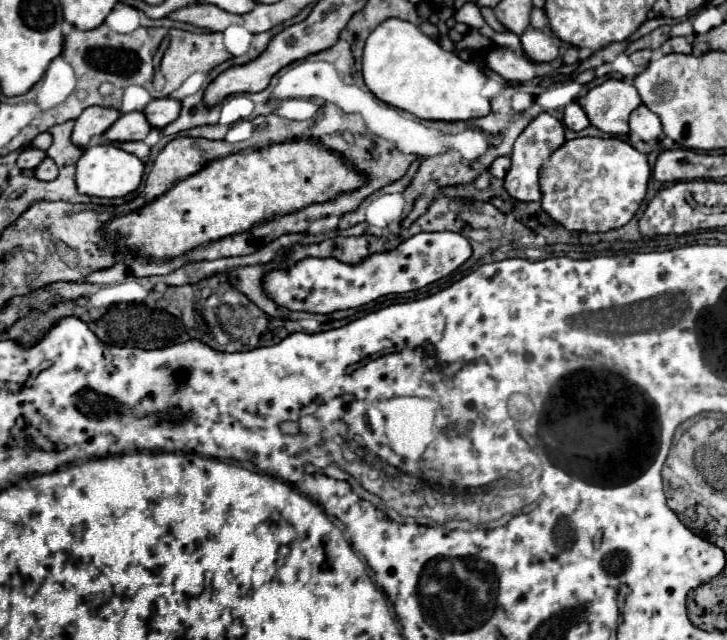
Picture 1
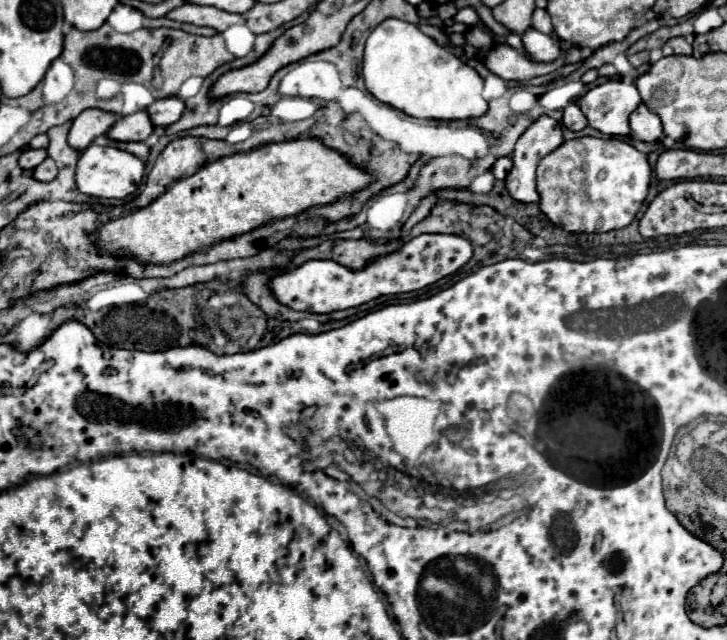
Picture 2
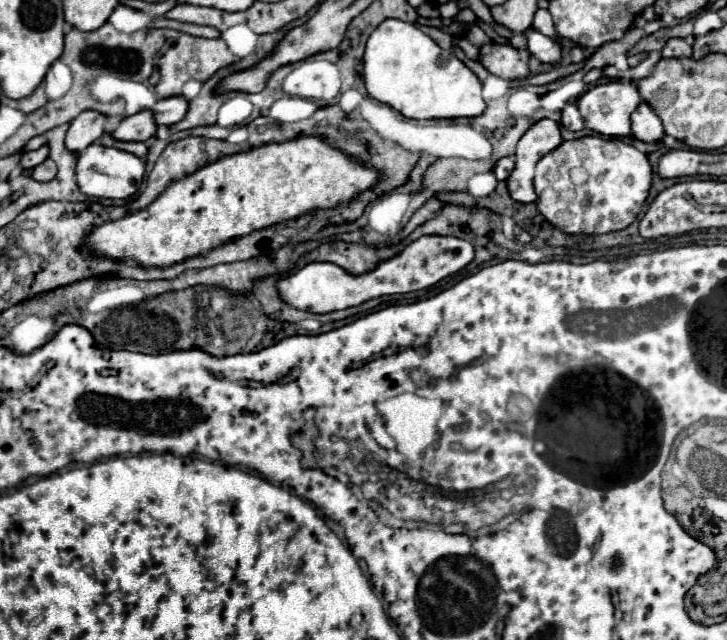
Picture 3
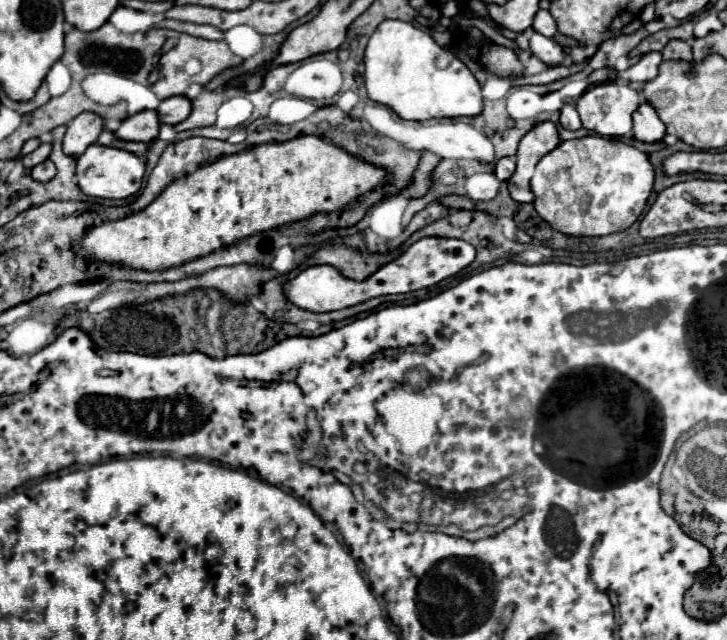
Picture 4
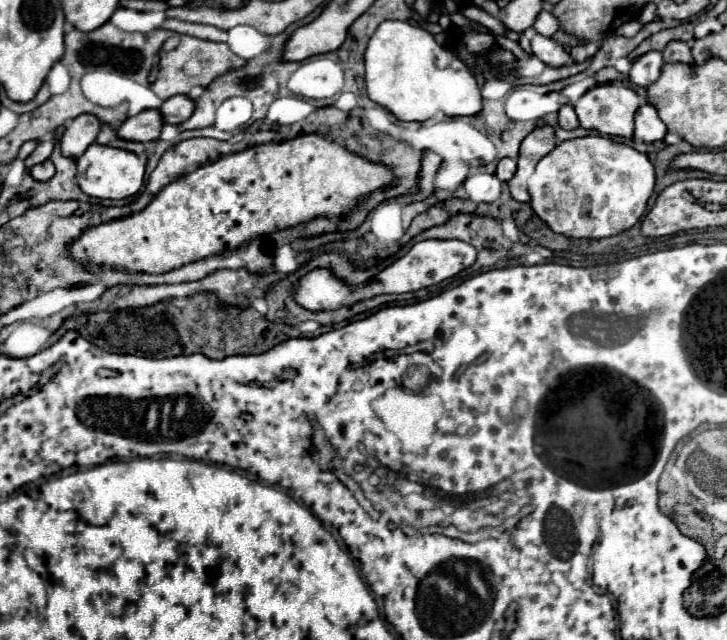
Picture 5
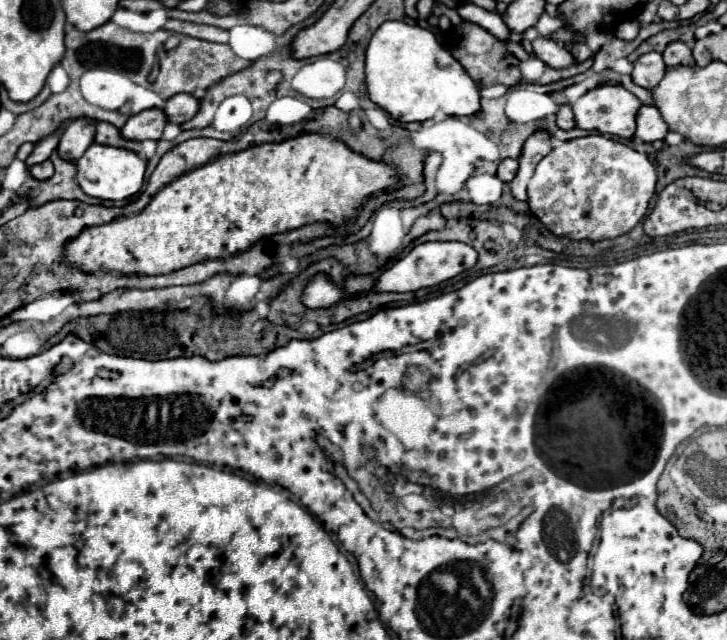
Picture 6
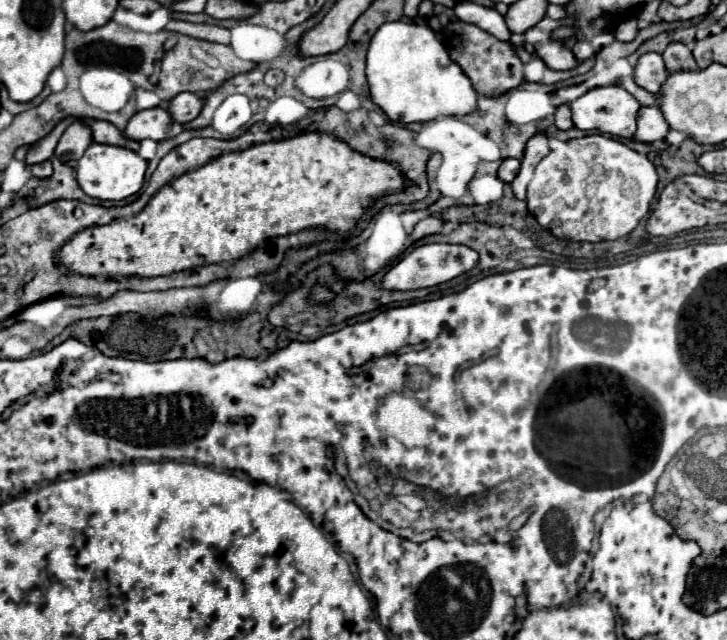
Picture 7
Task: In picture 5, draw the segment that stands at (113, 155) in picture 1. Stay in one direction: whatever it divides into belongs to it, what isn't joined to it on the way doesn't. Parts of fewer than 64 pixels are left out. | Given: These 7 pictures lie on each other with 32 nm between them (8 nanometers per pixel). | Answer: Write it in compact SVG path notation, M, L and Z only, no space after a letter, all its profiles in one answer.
M92 144L78 160L78 186L82 188L84 194L94 196L94 198L110 198L110 200L122 200L128 196L134 196L142 184L144 184L144 168L146 162L128 150L112 148L112 146L102 146L102 144Z

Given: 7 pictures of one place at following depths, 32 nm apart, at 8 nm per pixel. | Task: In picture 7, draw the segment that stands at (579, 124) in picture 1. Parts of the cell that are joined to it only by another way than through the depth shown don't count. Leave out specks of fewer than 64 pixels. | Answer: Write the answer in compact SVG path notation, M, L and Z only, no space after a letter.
M564 104L564 106L558 106L556 108L556 114L554 114L554 124L558 130L568 130L572 128L572 118L570 118L570 106Z

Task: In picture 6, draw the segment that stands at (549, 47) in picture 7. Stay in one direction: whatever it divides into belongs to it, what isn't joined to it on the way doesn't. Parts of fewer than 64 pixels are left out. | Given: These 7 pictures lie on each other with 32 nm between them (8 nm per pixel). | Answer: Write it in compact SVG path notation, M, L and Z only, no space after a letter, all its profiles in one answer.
M538 38L532 42L534 46L534 54L544 62L548 64L550 68L570 68L572 64L576 64L576 60L572 58L572 54L560 44L560 42L554 42L550 38Z

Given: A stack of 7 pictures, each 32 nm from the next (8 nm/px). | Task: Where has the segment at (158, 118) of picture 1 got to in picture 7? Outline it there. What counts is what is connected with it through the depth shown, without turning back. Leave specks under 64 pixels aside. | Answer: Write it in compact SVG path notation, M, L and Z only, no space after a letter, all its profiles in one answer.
M182 92L170 100L168 110L170 110L174 122L186 124L186 122L192 122L200 114L200 104L204 104L204 100L198 94Z

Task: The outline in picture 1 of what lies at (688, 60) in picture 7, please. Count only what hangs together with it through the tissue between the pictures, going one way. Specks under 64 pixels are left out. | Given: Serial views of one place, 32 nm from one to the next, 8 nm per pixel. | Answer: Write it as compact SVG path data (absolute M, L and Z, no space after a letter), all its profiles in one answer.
M670 38L662 44L662 54L692 54L692 46L686 38Z

